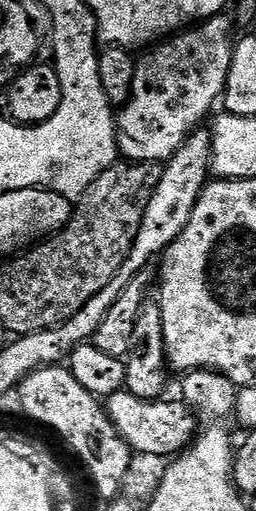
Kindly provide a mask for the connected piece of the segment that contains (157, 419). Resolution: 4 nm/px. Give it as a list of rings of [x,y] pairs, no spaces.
[[[127,390],[111,394],[104,401],[105,413],[111,418],[122,438],[128,442],[138,457],[165,456],[173,458],[185,451],[195,439],[198,417],[190,405],[180,399],[158,398],[144,400]]]

